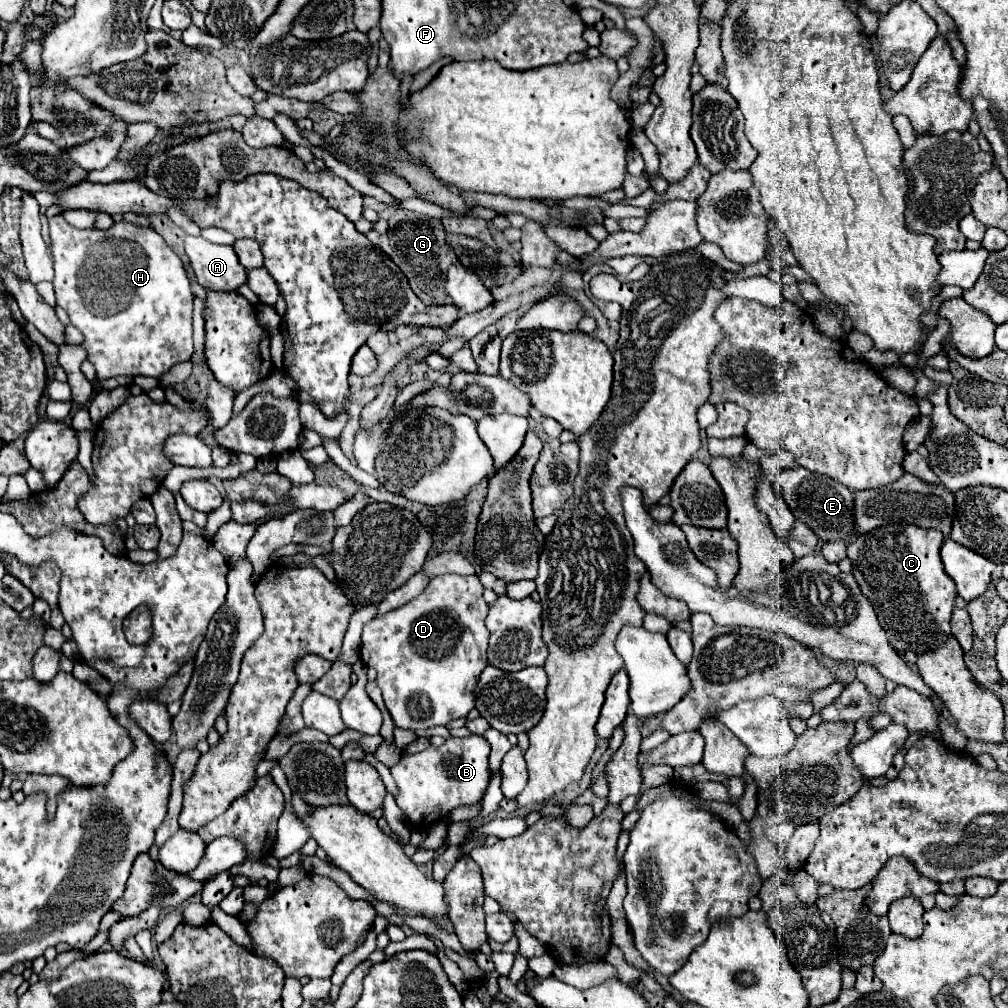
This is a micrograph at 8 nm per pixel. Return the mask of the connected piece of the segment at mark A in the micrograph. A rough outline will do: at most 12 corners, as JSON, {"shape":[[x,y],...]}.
{"shape":[[186,236],[202,288],[234,292],[246,268],[232,246]]}

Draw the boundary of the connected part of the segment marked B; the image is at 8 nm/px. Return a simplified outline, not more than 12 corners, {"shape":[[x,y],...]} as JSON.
{"shape":[[448,736],[390,768],[398,806],[430,824],[488,786],[484,736]]}

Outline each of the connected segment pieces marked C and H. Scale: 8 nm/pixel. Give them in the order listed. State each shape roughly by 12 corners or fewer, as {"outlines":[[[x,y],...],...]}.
{"outlines":[[[934,528],[846,548],[892,648],[950,636],[956,588]],[[48,220],[98,378],[194,354],[182,260],[150,226]]]}

